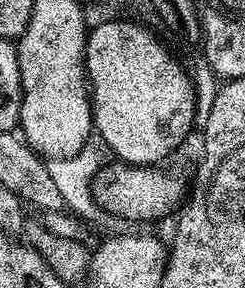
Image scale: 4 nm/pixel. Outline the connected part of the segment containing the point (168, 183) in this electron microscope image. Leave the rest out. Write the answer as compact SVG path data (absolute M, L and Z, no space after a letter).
M113 161L113 166L101 165L92 181L92 193L101 211L112 213L128 222L152 222L168 213L179 211L186 198L186 182L176 174L167 174L156 166L130 166Z

